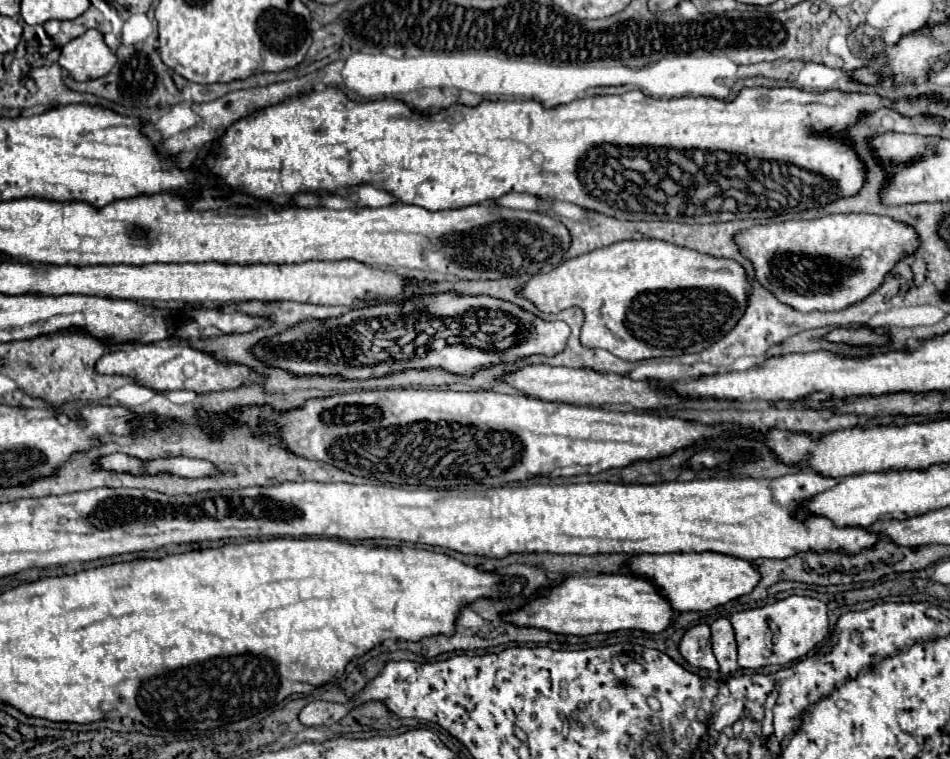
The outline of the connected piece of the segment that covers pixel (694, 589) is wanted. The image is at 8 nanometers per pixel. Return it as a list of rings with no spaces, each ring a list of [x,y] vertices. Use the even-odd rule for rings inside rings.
[[[687,552],[687,554],[639,554],[629,560],[629,572],[635,576],[653,578],[671,606],[679,612],[713,610],[729,600],[741,598],[759,584],[759,570],[749,560],[741,560],[717,552]]]

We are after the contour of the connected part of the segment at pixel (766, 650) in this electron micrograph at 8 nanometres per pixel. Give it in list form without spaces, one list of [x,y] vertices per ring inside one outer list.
[[[789,596],[775,604],[736,612],[729,620],[734,633],[739,635],[739,666],[753,670],[769,664],[789,664],[805,656],[829,632],[827,606],[807,596]]]

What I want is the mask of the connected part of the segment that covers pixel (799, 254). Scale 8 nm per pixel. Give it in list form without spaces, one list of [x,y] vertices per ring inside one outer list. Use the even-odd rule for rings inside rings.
[[[827,214],[811,220],[785,220],[755,224],[733,236],[741,256],[745,256],[755,270],[755,280],[767,288],[779,302],[799,312],[835,312],[865,300],[875,292],[885,276],[899,260],[911,256],[919,248],[919,234],[911,224],[877,214]]]

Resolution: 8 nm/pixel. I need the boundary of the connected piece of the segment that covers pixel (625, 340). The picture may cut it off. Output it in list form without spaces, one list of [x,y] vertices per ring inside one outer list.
[[[629,240],[591,250],[561,262],[549,272],[531,276],[523,296],[541,312],[557,314],[571,306],[581,308],[585,314],[581,344],[587,348],[603,348],[623,360],[635,362],[659,356],[693,354],[709,348],[739,322],[747,306],[749,288],[745,270],[735,260],[713,258],[663,240]]]

